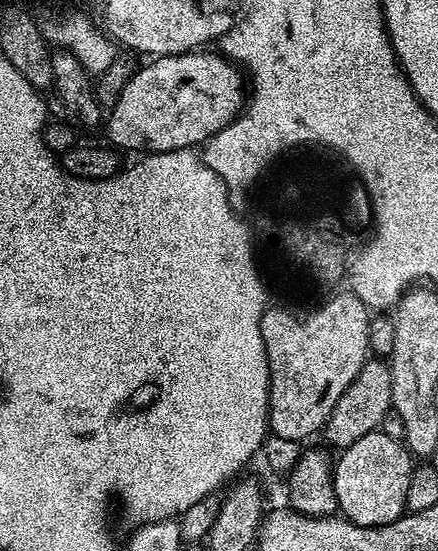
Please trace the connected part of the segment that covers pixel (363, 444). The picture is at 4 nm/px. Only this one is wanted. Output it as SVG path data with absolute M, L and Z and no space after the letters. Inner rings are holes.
M381 431L369 433L364 439L356 439L352 447L341 450L333 467L338 508L346 520L364 527L378 527L407 512L412 454L403 442L388 439Z

